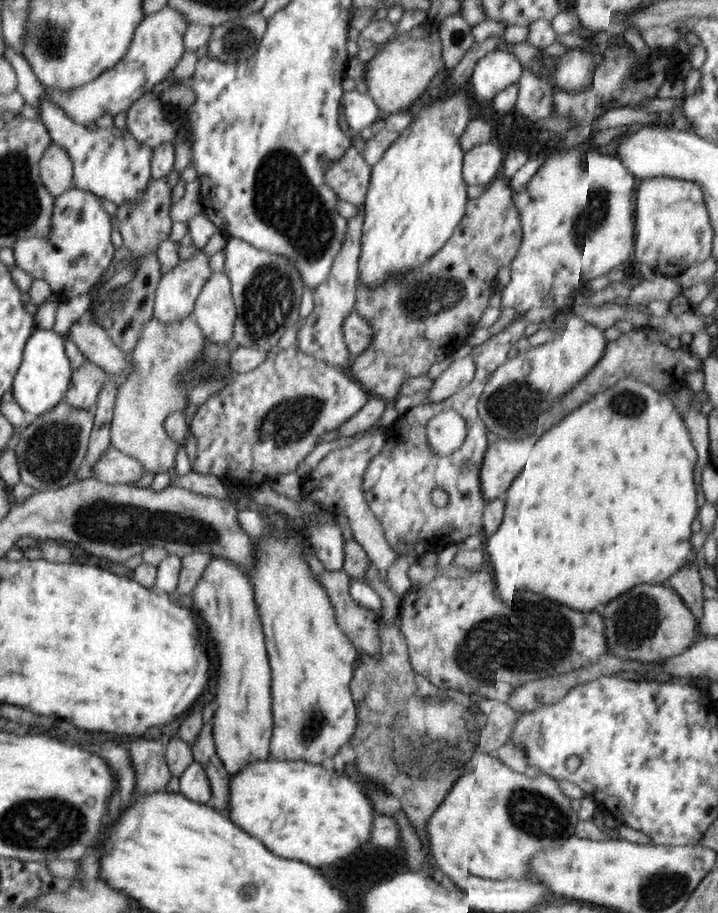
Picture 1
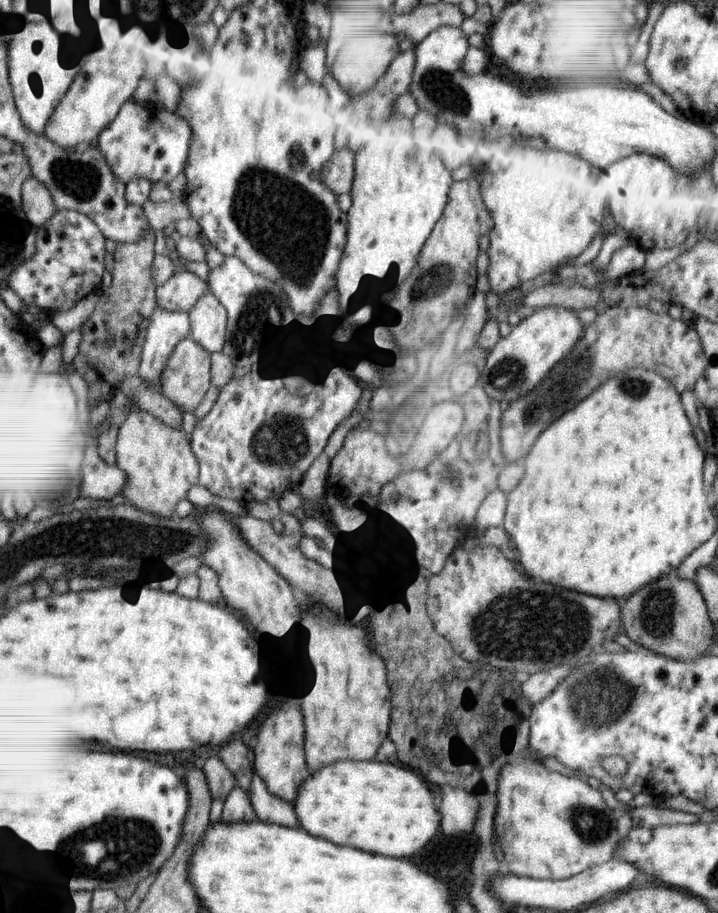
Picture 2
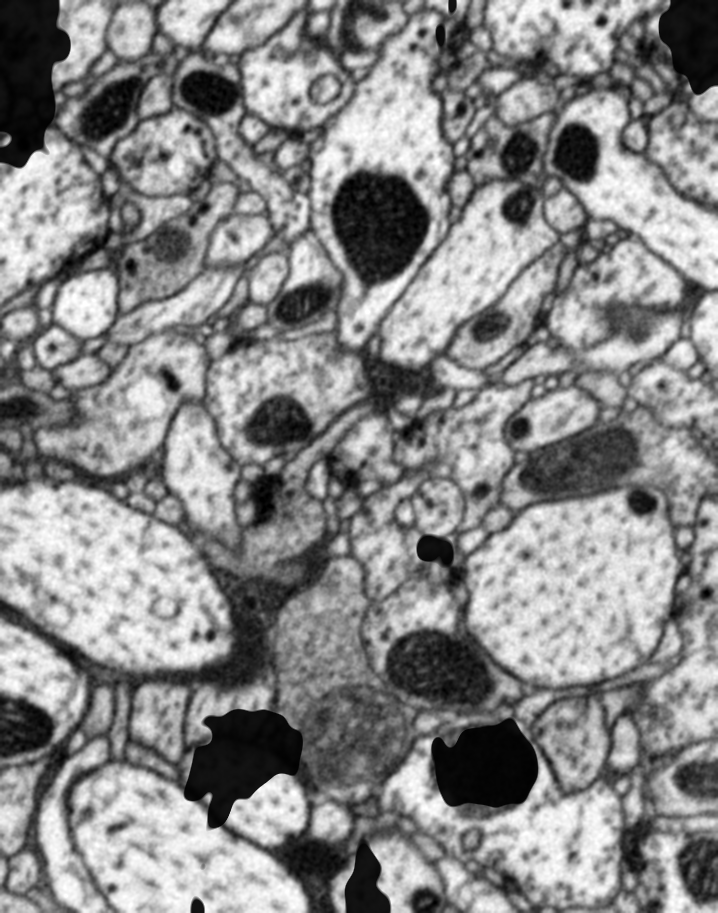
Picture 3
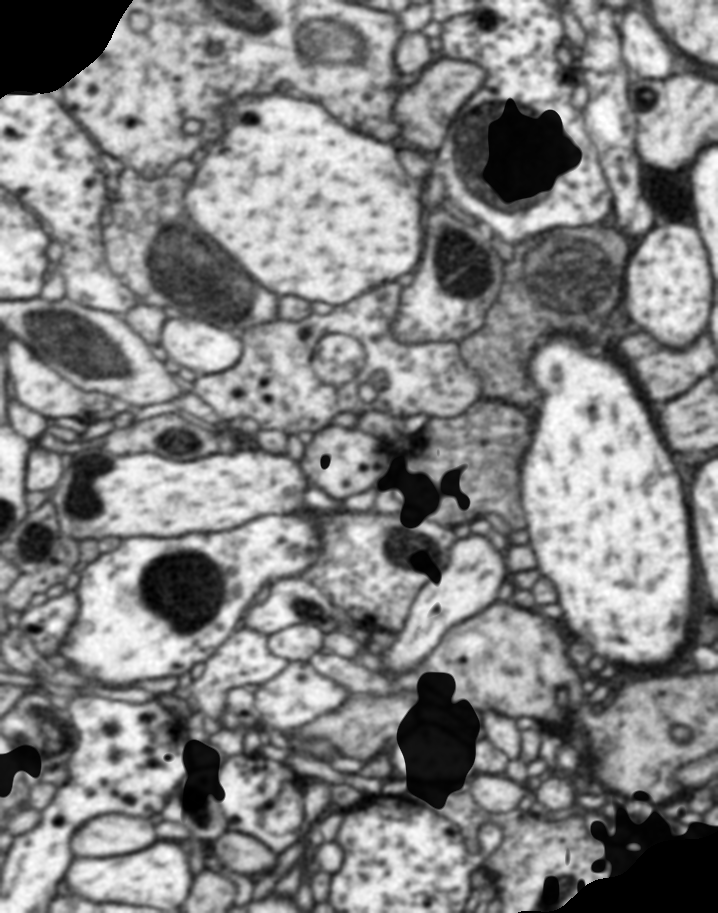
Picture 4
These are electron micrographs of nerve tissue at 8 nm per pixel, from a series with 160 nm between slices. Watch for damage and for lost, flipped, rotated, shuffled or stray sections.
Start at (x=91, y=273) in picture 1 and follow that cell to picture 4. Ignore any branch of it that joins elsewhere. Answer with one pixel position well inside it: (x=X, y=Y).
(x=262, y=796)

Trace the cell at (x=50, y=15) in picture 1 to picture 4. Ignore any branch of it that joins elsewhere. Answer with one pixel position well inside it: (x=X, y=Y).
(x=160, y=875)

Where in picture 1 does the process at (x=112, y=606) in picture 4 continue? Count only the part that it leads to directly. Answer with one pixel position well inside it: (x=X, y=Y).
(x=264, y=130)

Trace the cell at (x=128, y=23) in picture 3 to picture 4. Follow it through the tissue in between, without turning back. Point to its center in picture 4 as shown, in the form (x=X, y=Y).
(x=212, y=895)

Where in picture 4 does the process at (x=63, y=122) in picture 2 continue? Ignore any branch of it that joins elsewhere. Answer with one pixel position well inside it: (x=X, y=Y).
(x=108, y=834)

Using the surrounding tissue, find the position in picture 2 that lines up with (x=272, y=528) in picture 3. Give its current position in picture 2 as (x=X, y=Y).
(x=312, y=558)

